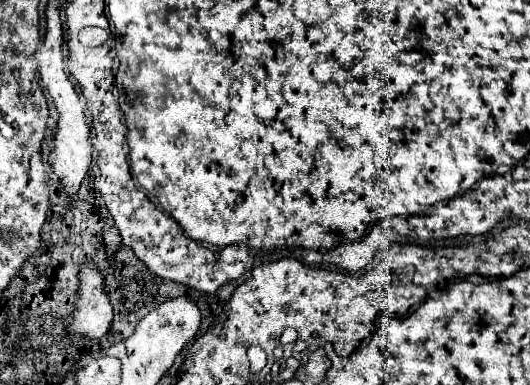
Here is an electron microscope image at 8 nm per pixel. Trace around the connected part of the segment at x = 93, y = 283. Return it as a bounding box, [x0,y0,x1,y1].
[69,264,113,338]

